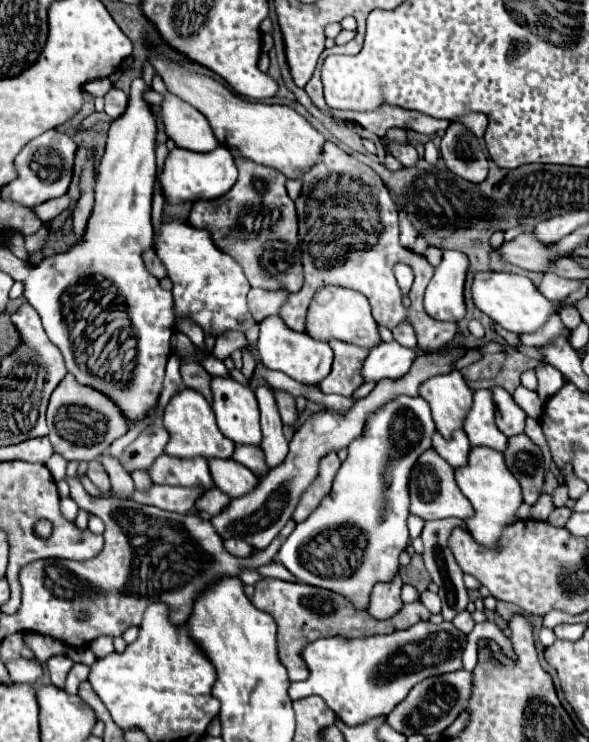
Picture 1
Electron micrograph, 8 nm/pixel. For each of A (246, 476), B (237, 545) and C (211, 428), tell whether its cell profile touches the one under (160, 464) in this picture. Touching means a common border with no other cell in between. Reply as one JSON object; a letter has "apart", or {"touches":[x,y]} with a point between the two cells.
{"A":{"touches":[210,473]},"B":"apart","C":{"touches":[184,458]}}

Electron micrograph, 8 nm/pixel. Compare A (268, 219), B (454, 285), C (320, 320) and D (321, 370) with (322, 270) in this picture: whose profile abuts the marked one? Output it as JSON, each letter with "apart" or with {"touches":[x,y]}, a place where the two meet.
{"A":{"touches":[300,249]},"B":{"touches":[426,310]},"C":{"touches":[346,288]},"D":{"touches":[288,325]}}

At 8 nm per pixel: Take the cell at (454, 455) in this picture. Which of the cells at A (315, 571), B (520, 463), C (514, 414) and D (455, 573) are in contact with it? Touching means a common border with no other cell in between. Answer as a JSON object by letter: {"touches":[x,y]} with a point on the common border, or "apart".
{"A":{"touches":[431,439]},"B":"apart","C":"apart","D":"apart"}

